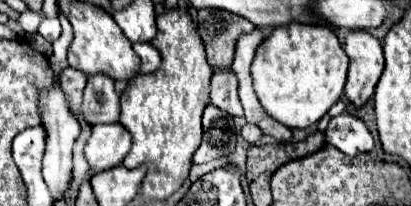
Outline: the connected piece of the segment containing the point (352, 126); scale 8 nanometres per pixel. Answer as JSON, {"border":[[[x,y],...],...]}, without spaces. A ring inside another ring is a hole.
{"border":[[[340,114],[330,120],[326,128],[326,142],[336,146],[348,156],[356,156],[360,152],[370,152],[374,148],[374,138],[366,124],[350,114]]]}

